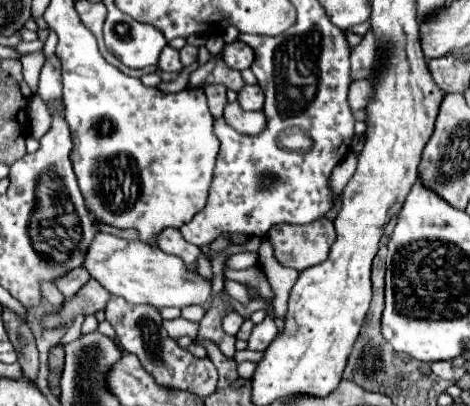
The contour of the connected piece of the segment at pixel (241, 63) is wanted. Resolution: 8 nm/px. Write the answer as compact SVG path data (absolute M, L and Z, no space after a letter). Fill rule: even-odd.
M235 41L231 45L225 45L223 49L223 61L231 67L231 69L237 69L237 71L243 71L247 67L251 67L253 63L253 49L241 41Z

